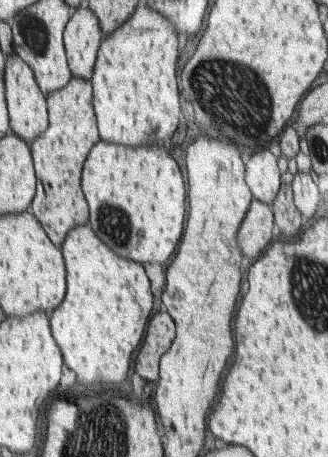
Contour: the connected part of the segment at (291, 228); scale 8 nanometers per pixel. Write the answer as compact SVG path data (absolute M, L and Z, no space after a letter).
M282 184L276 199L271 204L276 226L282 236L294 236L300 230L302 214L294 204L291 184Z

